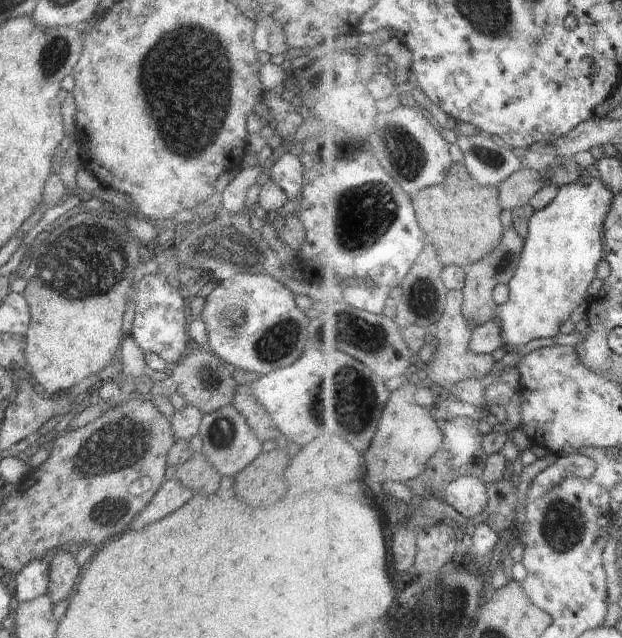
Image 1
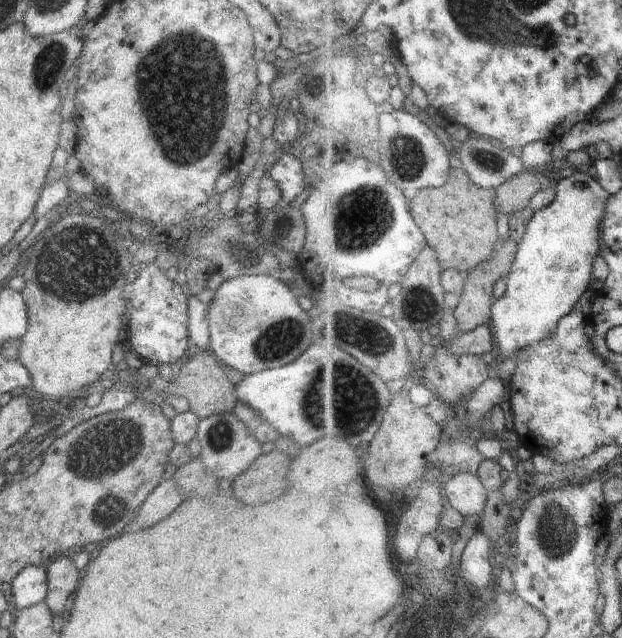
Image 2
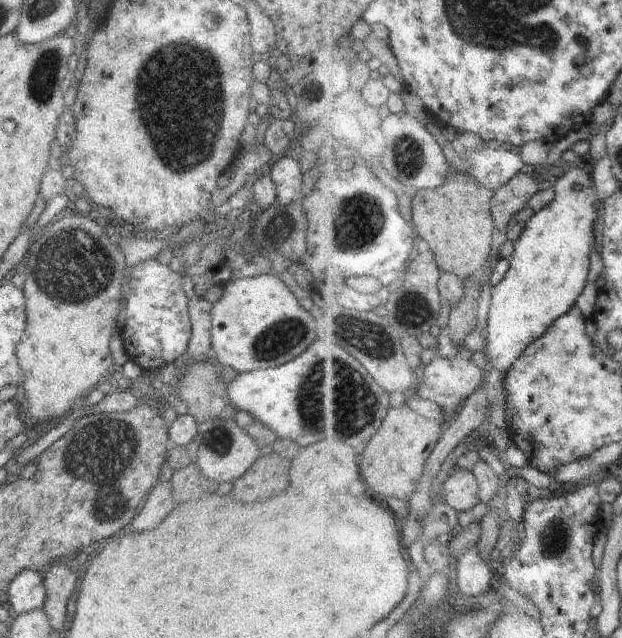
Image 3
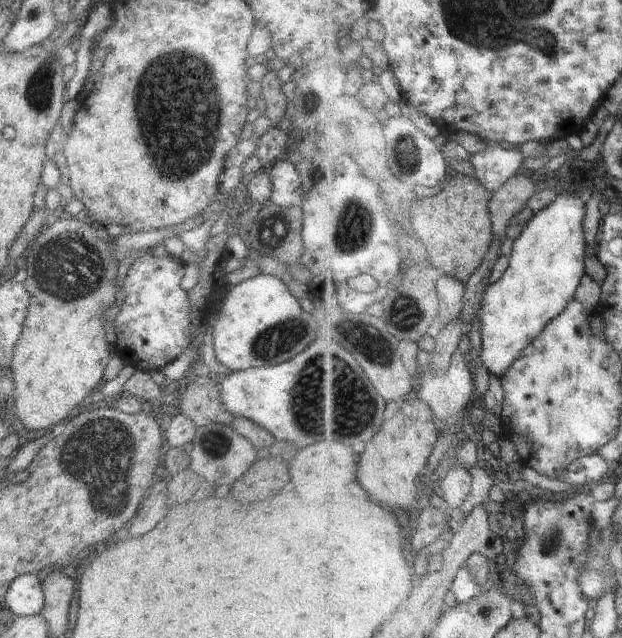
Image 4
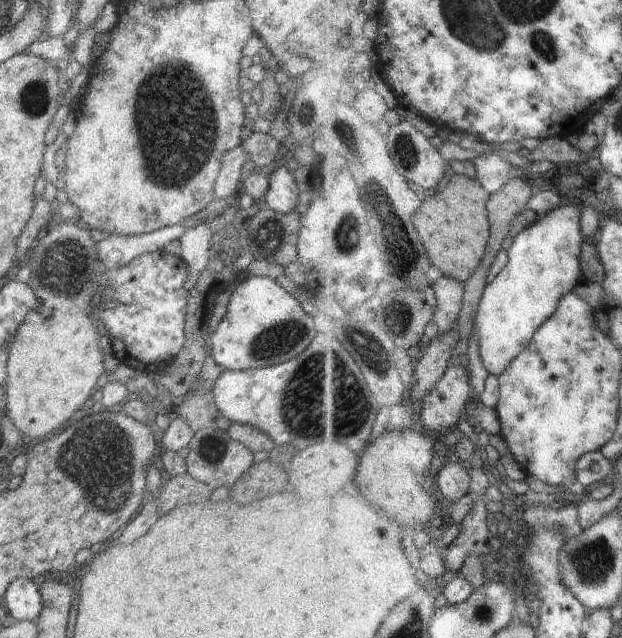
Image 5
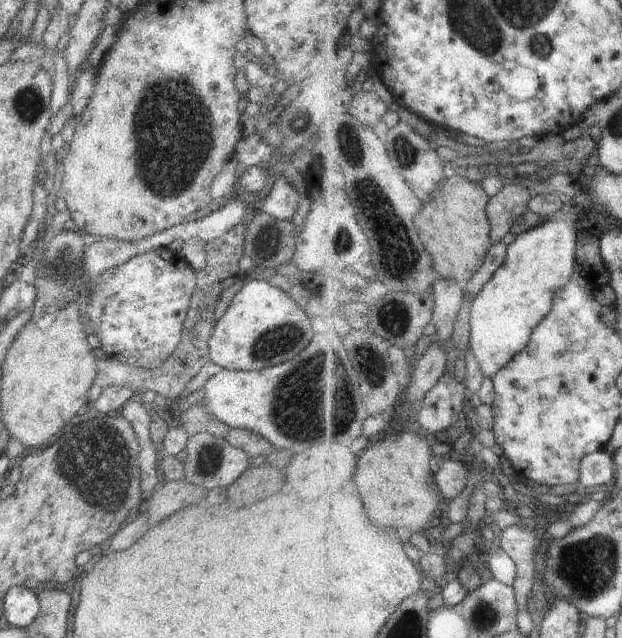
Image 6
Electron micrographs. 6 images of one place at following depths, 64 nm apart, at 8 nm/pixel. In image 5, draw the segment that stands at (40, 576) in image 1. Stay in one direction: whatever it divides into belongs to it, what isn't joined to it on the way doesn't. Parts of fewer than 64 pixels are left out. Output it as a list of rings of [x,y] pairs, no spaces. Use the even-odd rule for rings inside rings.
[[[16,579],[10,583],[5,595],[2,598],[2,605],[8,614],[12,615],[16,621],[36,621],[42,610],[42,595],[40,594],[38,580]]]

